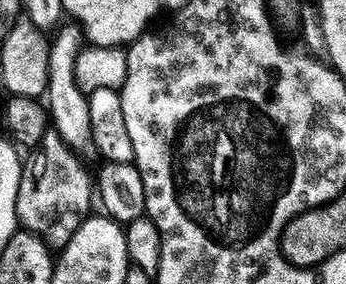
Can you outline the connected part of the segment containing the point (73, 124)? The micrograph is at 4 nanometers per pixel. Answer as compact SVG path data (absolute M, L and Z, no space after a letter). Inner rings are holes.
M65 22L56 29L55 37L49 45L49 86L47 89L47 114L52 125L69 141L79 154L94 151L91 139L91 114L89 97L77 85L75 64L83 49L83 29L77 22Z

